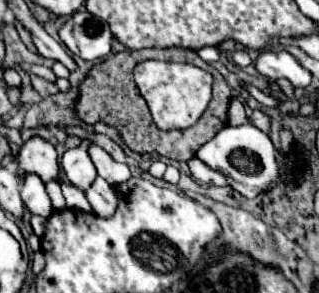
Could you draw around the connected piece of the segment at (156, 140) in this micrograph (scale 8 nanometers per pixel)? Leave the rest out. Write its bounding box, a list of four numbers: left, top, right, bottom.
[76,47,232,161]

